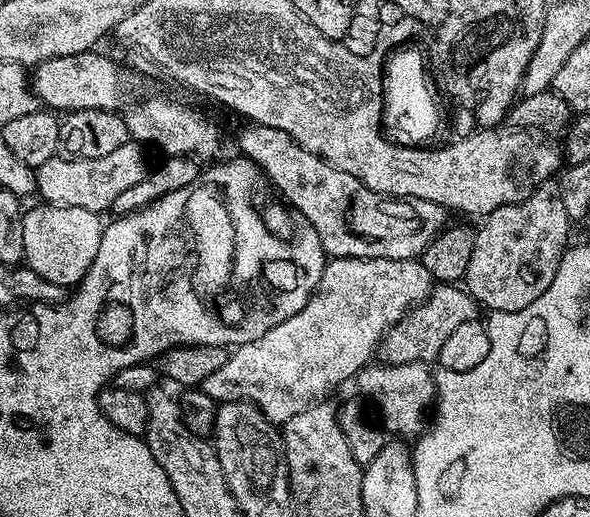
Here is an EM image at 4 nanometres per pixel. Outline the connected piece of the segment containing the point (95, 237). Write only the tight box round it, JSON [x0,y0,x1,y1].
[23,203,105,289]

